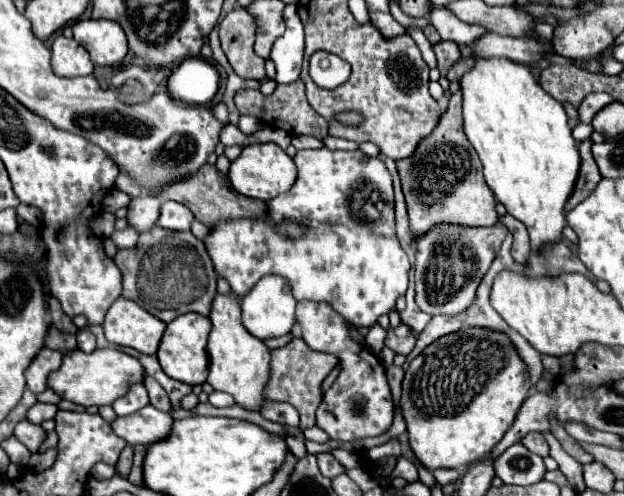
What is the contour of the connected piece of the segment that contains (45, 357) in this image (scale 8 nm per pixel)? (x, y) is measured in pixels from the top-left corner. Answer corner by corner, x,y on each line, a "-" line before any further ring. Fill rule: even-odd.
43,348
35,360
31,362
31,366
27,368
25,376
27,376
27,388
33,392
33,394
41,394
45,392
49,386
47,386
47,380
49,380
49,374
59,370
61,366
61,354
57,350
49,350
49,348

